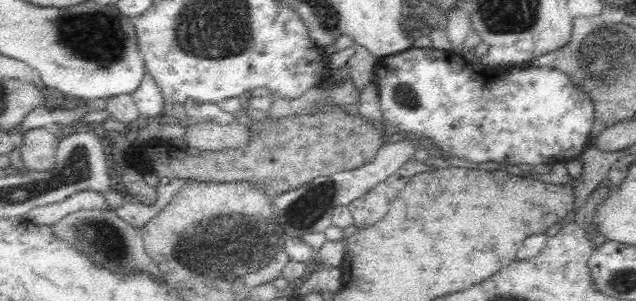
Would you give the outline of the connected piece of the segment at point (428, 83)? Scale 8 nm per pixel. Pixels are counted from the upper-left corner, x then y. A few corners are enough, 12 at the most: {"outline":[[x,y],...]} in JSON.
{"outline":[[453,50],[376,59],[387,124],[472,163],[580,155],[590,96]]}

